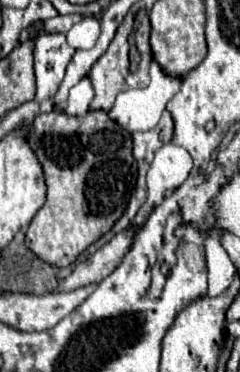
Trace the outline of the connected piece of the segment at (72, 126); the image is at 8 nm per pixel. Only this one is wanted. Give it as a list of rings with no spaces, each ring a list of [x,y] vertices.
[[[52,110],[48,114],[42,112],[34,118],[26,140],[36,154],[46,180],[46,202],[28,226],[26,246],[50,266],[70,266],[92,242],[96,242],[114,226],[114,222],[124,214],[128,206],[138,174],[136,160],[132,158],[132,136],[116,126],[116,122],[112,122],[104,110],[90,110],[82,118]]]

